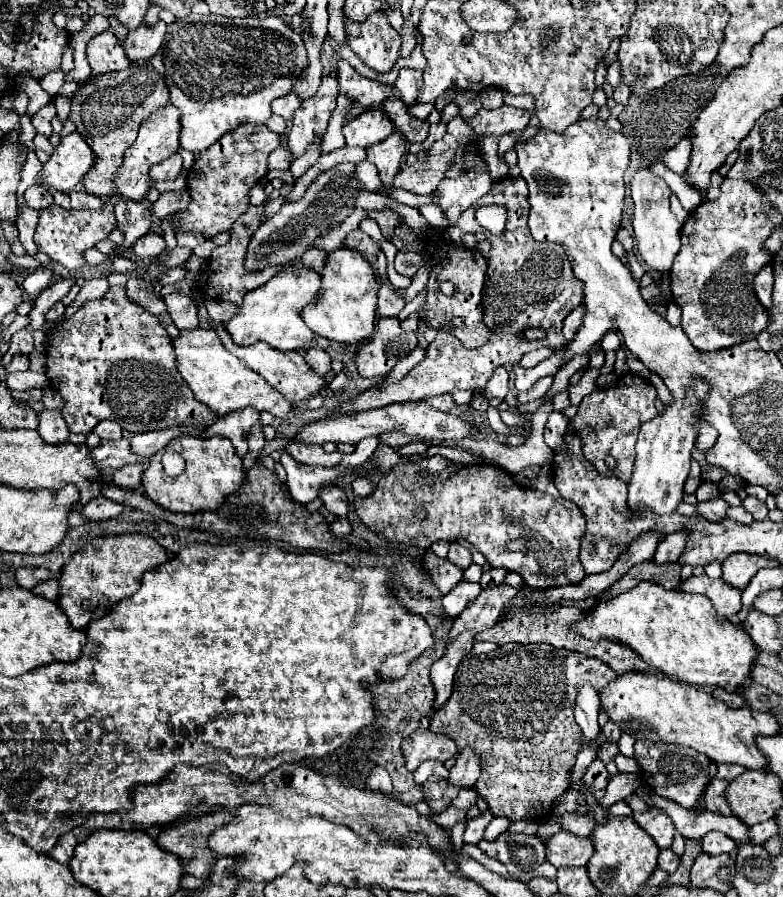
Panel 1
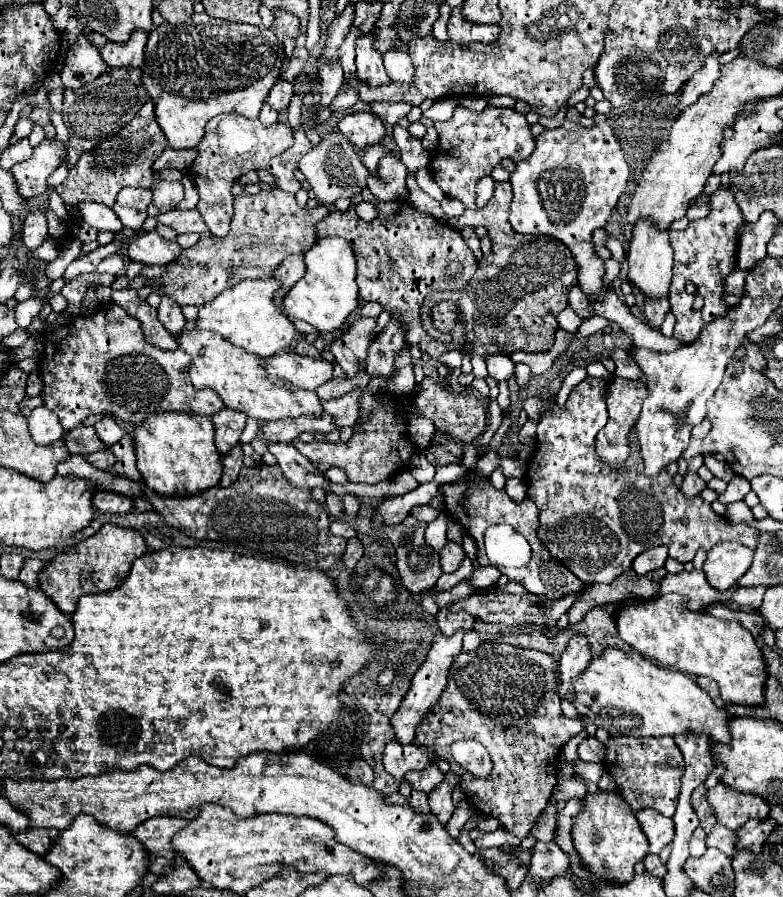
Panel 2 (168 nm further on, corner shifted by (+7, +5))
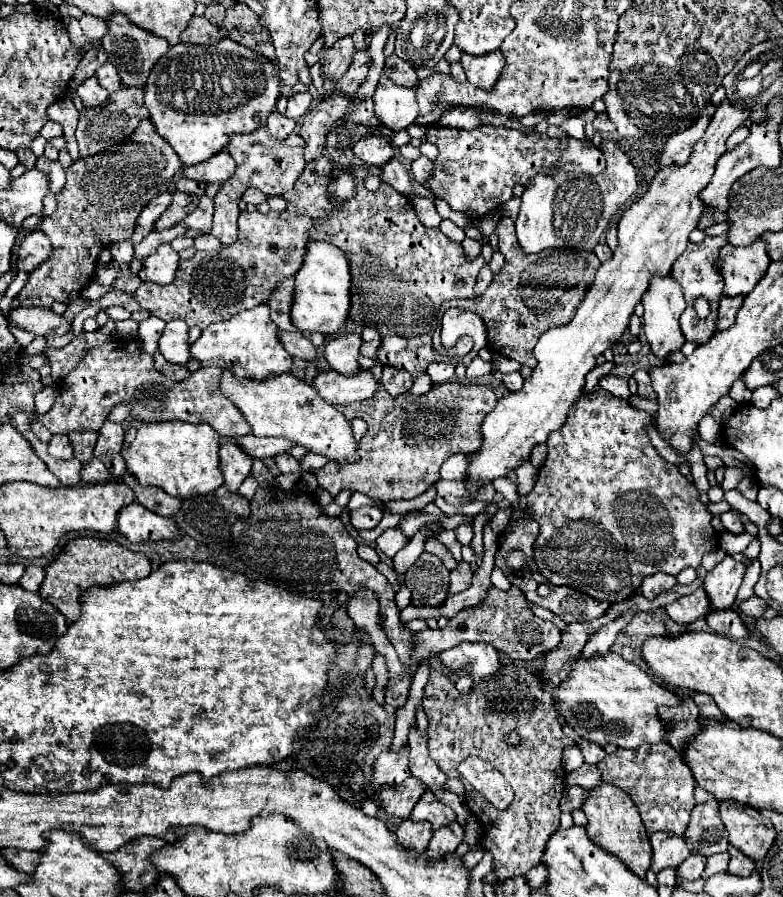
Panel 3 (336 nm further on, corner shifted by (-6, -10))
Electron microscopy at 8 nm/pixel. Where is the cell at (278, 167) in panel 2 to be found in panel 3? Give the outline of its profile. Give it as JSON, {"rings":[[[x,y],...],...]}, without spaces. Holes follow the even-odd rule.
{"rings":[[[321,155],[319,159],[307,163],[293,191],[283,193],[283,199],[293,211],[323,219],[323,225],[311,233],[313,241],[327,241],[345,251],[353,269],[351,321],[361,325],[373,325],[381,333],[381,347],[377,355],[383,363],[405,367],[407,371],[411,371],[413,379],[425,373],[431,363],[443,361],[453,365],[469,365],[477,357],[479,349],[487,345],[487,329],[479,315],[469,310],[450,308],[442,317],[441,340],[445,347],[453,347],[463,335],[469,335],[473,339],[473,349],[465,357],[447,357],[435,353],[431,347],[431,337],[441,303],[453,297],[469,295],[467,289],[455,291],[453,283],[465,279],[467,287],[475,285],[477,273],[486,262],[483,257],[467,261],[461,243],[455,243],[445,237],[439,227],[425,227],[419,221],[411,201],[403,193],[395,191],[389,183],[381,181],[381,187],[375,193],[367,191],[361,181],[369,173],[381,175],[381,169],[355,167],[355,199],[341,201],[343,211],[337,211],[327,195],[331,161],[329,157]],[[323,209],[331,209],[333,215],[321,217]]]}

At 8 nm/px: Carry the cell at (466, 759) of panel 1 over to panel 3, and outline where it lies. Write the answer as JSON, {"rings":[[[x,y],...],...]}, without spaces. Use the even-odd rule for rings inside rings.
{"rings":[[[457,821],[439,827],[427,845],[427,855],[441,855],[443,851],[455,851],[457,845],[463,841],[463,837],[465,837],[463,827]]]}

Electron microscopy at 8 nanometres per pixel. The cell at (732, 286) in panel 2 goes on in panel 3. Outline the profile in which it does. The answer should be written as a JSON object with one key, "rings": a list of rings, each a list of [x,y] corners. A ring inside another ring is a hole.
{"rings":[[[743,295],[725,297],[723,303],[719,303],[719,323],[717,323],[719,331],[729,329],[735,323],[735,315],[741,309],[741,305],[743,305]]]}

